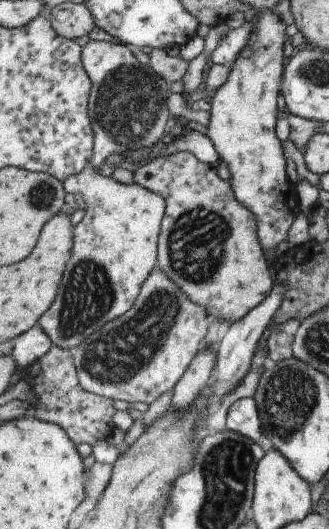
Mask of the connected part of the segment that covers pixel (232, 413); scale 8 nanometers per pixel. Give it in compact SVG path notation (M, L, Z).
M252 397L240 398L229 405L225 414L226 428L253 442L264 444L263 427L256 402Z

